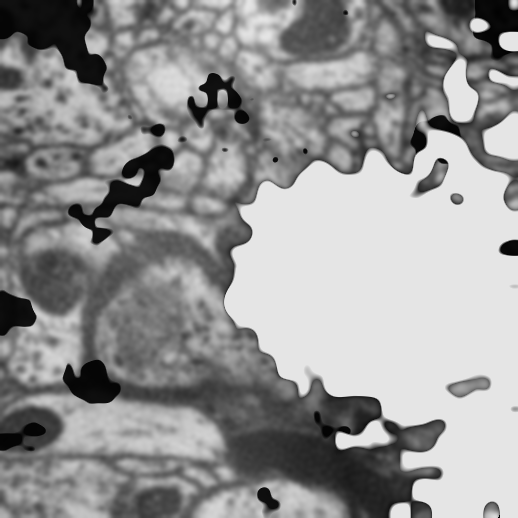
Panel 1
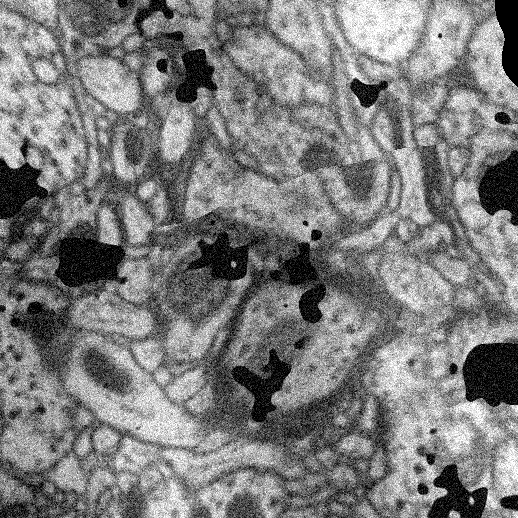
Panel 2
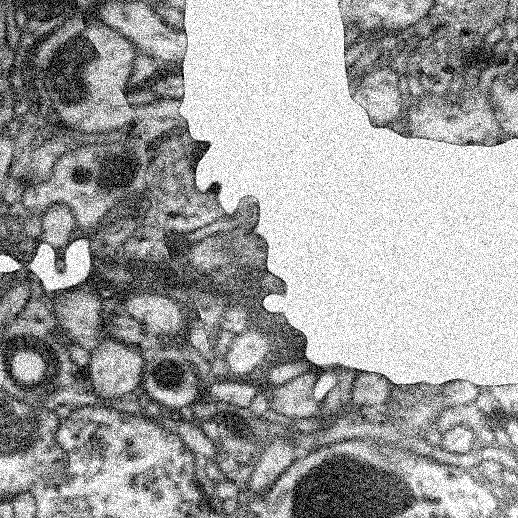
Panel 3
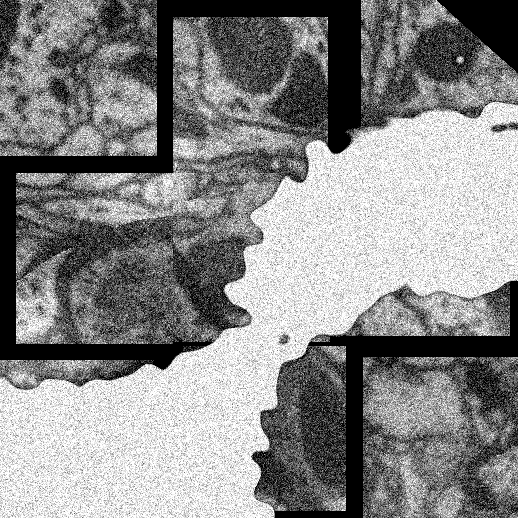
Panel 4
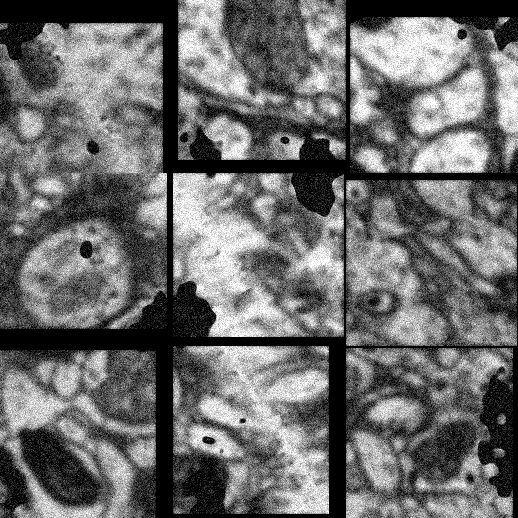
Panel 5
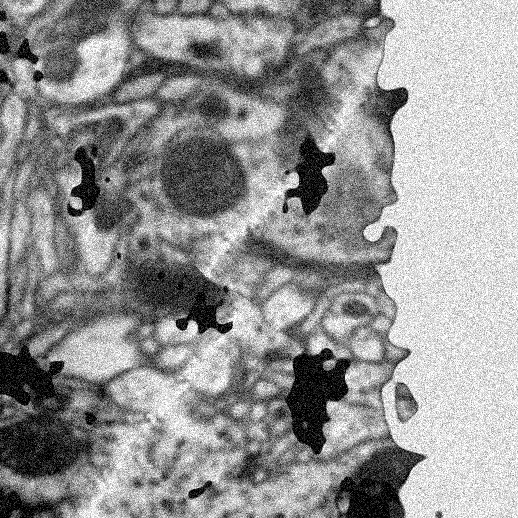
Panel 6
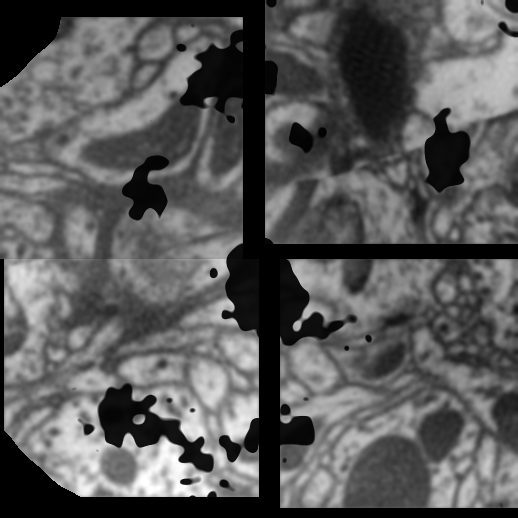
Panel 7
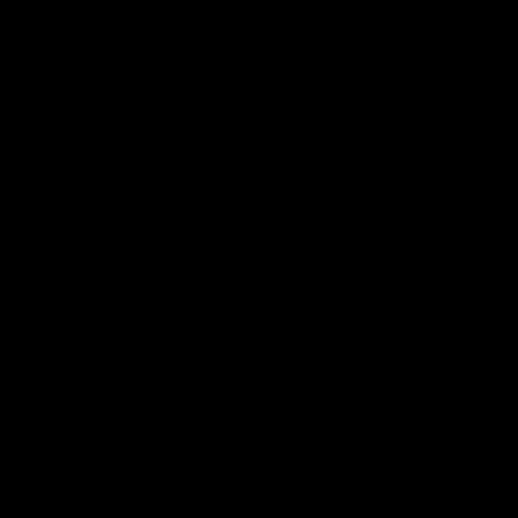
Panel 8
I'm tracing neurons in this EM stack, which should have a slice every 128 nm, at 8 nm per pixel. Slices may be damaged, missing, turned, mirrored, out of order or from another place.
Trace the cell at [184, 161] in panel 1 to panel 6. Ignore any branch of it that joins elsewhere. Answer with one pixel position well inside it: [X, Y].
[351, 309]

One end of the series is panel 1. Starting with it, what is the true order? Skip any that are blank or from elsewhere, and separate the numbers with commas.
1, 4, 7, 6, 3, 2, 5

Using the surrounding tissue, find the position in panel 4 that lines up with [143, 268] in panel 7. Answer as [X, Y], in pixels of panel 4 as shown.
[117, 249]

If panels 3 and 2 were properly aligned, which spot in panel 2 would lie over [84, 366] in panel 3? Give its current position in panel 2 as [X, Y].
[115, 47]

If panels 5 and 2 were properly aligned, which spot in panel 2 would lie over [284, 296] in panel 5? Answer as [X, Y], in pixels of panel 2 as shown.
[267, 166]

